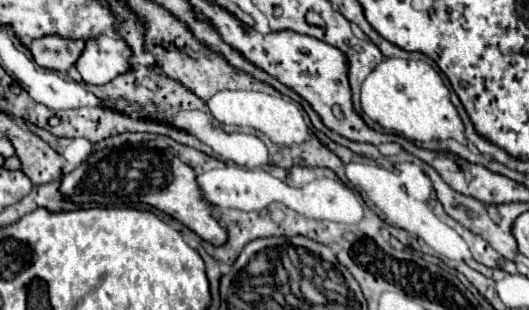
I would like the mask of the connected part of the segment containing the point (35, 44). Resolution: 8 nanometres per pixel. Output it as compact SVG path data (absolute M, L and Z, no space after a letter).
M48 34L42 36L40 40L28 42L26 48L30 50L38 66L64 72L70 66L74 66L76 56L80 56L84 48L84 40L72 40L72 38L62 38L58 34Z

